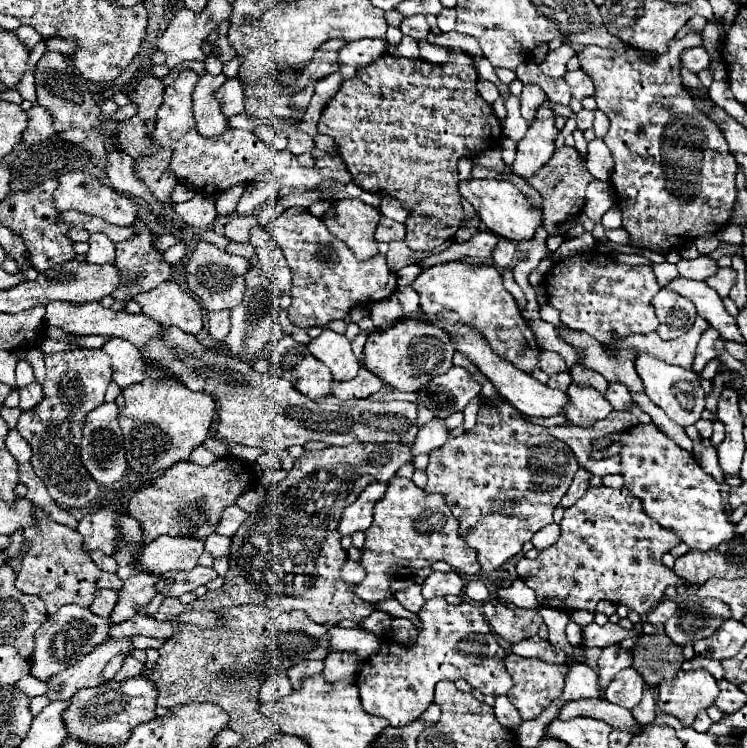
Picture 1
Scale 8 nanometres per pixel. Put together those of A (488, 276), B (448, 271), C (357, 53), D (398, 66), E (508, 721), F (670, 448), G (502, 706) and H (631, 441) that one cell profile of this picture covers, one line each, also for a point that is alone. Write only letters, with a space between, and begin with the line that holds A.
A B
C
D
E G
F H

